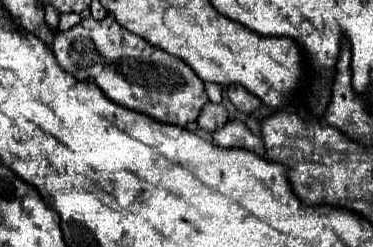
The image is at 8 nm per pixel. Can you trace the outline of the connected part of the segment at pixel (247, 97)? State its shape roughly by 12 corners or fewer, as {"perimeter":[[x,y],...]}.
{"perimeter":[[240,85],[228,87],[228,97],[238,111],[252,113],[262,105]]}

